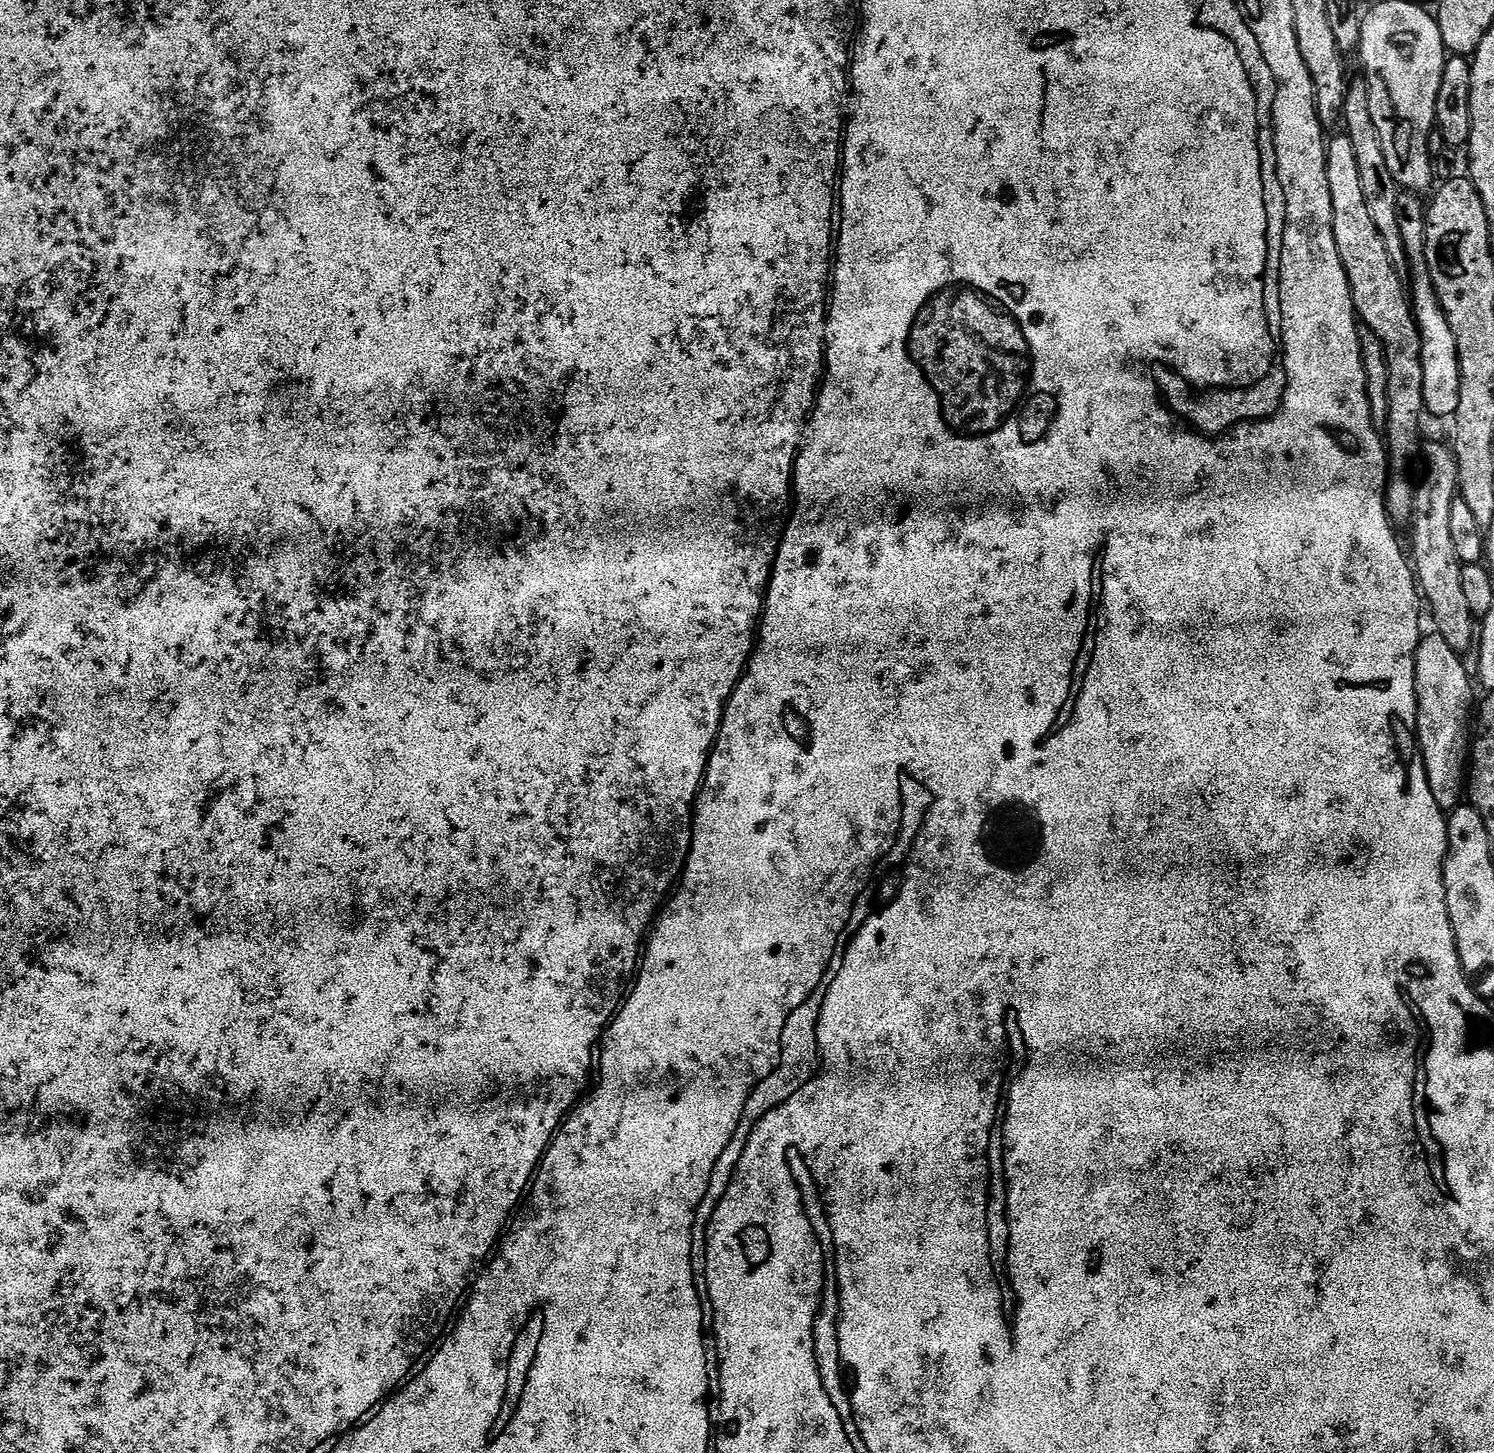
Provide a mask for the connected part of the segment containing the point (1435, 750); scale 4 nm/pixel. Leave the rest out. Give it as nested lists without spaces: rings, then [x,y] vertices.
[[[1435,634],[1425,635],[1421,639],[1420,645],[1416,647],[1416,739],[1418,741],[1418,751],[1424,762],[1426,778],[1430,782],[1430,790],[1434,794],[1434,802],[1438,802],[1438,806],[1446,814],[1451,813],[1454,808],[1461,807],[1462,793],[1466,788],[1466,765],[1470,760],[1470,717],[1474,712],[1474,700],[1472,704],[1472,684],[1474,688],[1474,680],[1468,677],[1468,672],[1464,669],[1464,664],[1460,660],[1463,660],[1461,653],[1450,650],[1450,646],[1446,646],[1446,642],[1442,637]]]

